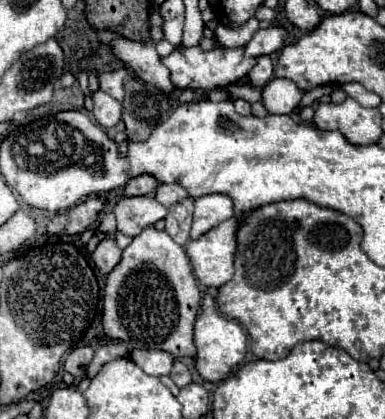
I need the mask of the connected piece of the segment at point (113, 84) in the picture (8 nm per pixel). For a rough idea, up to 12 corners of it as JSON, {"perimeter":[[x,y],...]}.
{"perimeter":[[125,70],[97,74],[101,90],[123,102]]}

